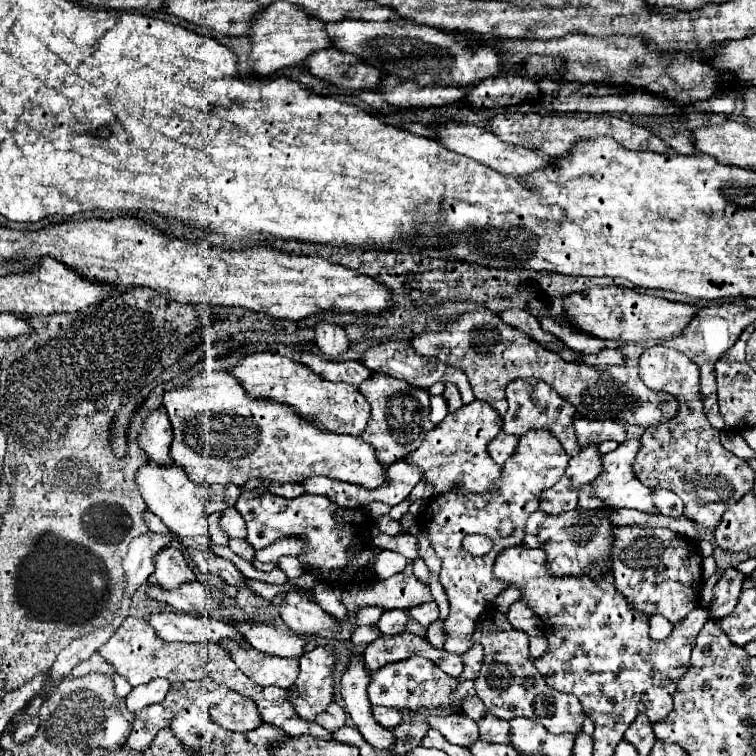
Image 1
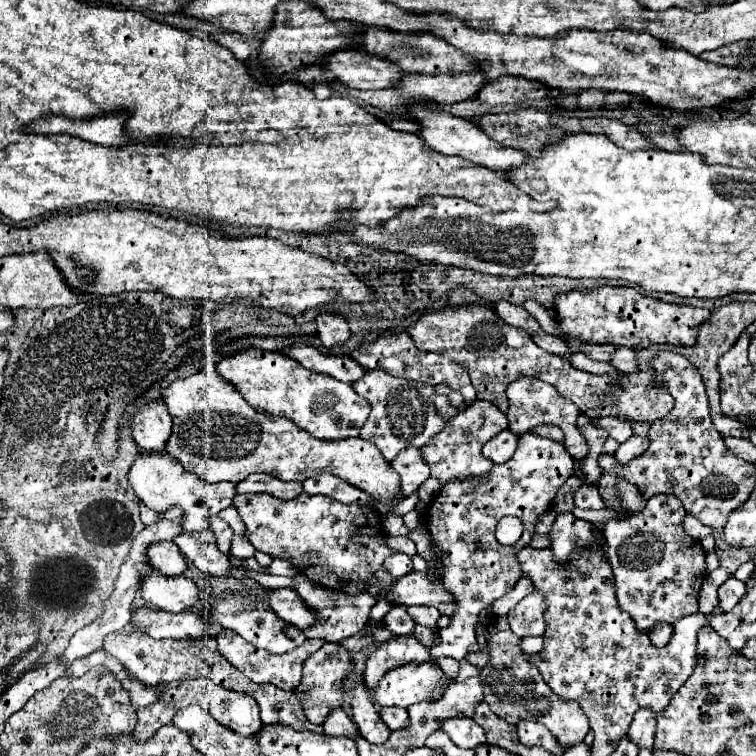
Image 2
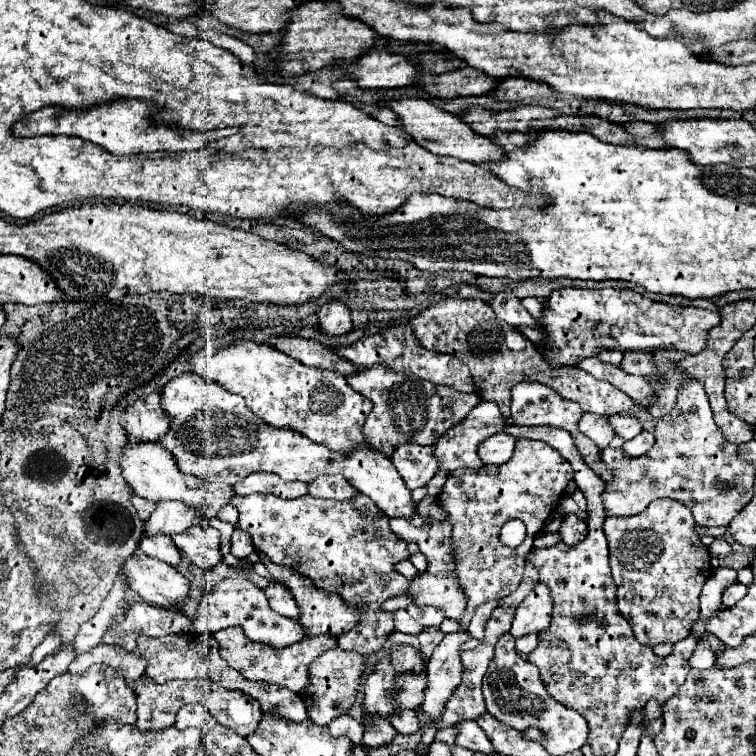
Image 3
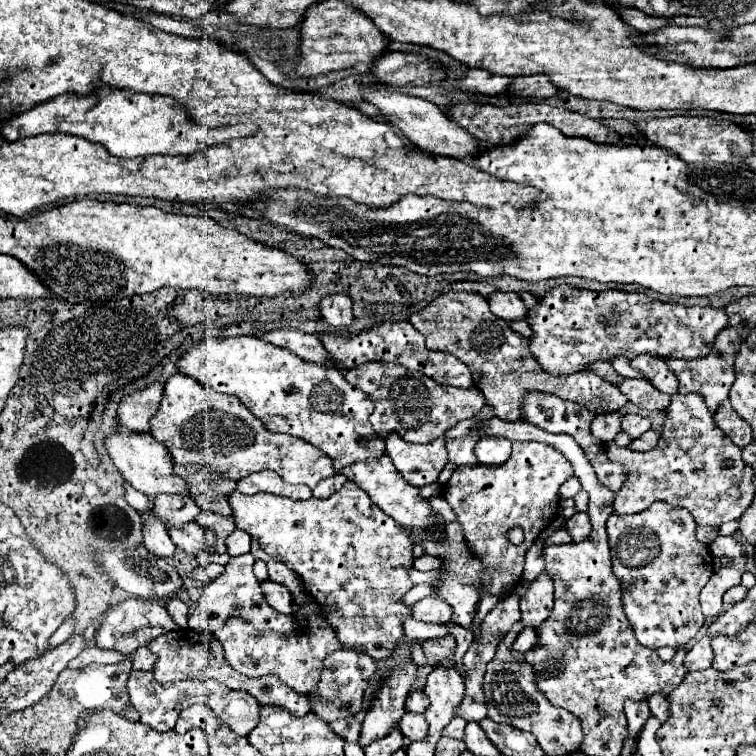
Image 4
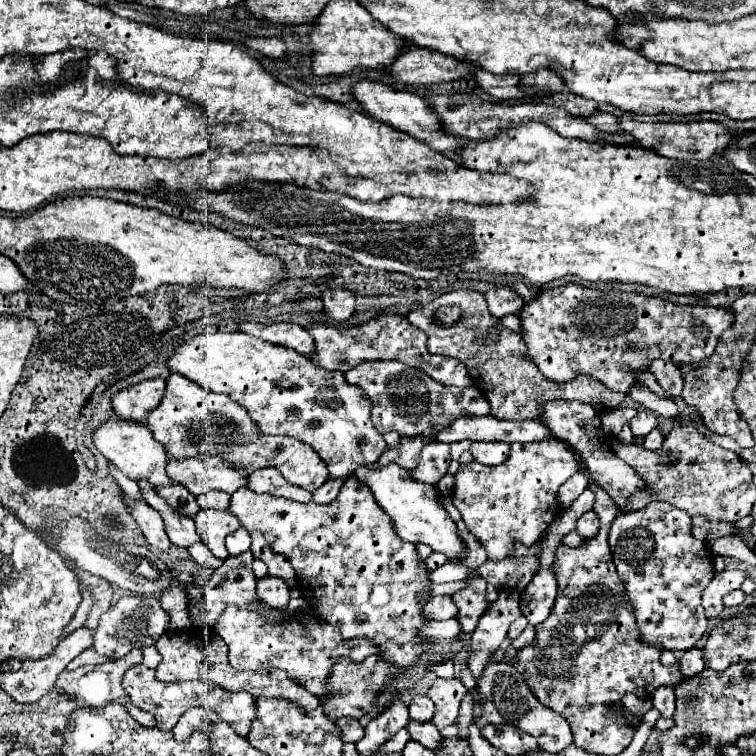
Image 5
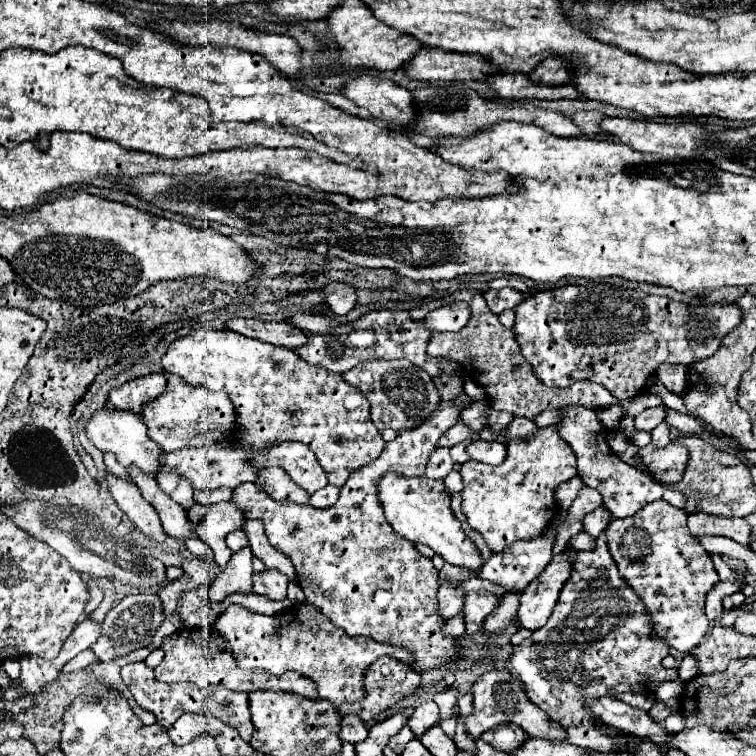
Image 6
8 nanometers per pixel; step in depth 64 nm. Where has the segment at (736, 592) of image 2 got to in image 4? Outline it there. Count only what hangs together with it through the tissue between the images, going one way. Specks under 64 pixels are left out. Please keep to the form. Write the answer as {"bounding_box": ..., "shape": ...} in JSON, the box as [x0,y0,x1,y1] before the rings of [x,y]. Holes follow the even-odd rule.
{"bounding_box":[724,586,746,604],"shape":[[[734,586],[734,588],[730,588],[726,594],[724,594],[724,604],[736,604],[736,602],[740,602],[740,600],[744,600],[746,598],[746,588],[744,586]]]}

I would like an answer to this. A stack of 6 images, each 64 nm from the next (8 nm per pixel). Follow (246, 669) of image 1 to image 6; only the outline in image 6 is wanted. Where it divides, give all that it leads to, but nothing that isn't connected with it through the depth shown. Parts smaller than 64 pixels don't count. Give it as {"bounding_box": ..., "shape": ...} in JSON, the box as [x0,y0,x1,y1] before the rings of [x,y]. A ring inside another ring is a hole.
{"bounding_box":[216,602,414,706],"shape":[[[308,602],[296,604],[280,616],[264,616],[232,606],[224,612],[224,616],[220,616],[216,628],[230,642],[232,654],[240,668],[262,668],[276,676],[296,670],[318,684],[320,698],[338,706],[346,702],[358,702],[366,696],[366,688],[362,684],[364,672],[368,672],[370,664],[380,656],[398,658],[408,666],[414,664],[414,656],[408,648],[380,644],[364,636],[348,636]]]}

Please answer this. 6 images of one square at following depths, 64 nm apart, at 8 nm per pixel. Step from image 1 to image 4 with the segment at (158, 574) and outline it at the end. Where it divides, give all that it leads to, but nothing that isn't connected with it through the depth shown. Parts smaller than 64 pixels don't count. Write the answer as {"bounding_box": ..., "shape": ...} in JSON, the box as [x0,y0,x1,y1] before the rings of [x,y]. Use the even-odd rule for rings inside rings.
{"bounding_box":[142,510,176,556],"shape":[[[152,510],[144,512],[142,532],[144,532],[144,546],[152,554],[156,554],[156,556],[172,556],[174,554],[174,550],[176,550],[174,542],[170,540],[166,526],[160,522],[160,518]]]}

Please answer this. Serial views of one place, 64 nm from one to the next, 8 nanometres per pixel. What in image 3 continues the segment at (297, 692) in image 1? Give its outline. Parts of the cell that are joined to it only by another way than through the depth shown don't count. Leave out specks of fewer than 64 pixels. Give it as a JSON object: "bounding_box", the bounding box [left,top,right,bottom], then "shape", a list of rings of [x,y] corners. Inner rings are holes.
{"bounding_box":[302,646,366,724],"shape":[[[340,646],[324,652],[316,664],[310,668],[310,684],[308,684],[308,692],[302,694],[302,700],[306,700],[306,708],[310,710],[310,718],[316,724],[330,724],[332,718],[348,714],[348,710],[352,708],[356,694],[358,694],[358,686],[360,686],[360,678],[366,672],[366,660],[362,654],[358,652],[346,652]]]}

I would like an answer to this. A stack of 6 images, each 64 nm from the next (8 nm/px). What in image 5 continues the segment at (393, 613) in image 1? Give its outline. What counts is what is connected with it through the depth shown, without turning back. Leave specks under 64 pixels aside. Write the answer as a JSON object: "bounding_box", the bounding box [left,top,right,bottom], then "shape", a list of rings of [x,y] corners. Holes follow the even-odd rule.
{"bounding_box":[424,618,462,640],"shape":[[[452,618],[446,622],[434,620],[428,624],[428,628],[424,628],[424,632],[428,632],[428,636],[436,636],[436,640],[452,640],[462,632],[462,628],[460,628],[460,622],[456,618]]]}

